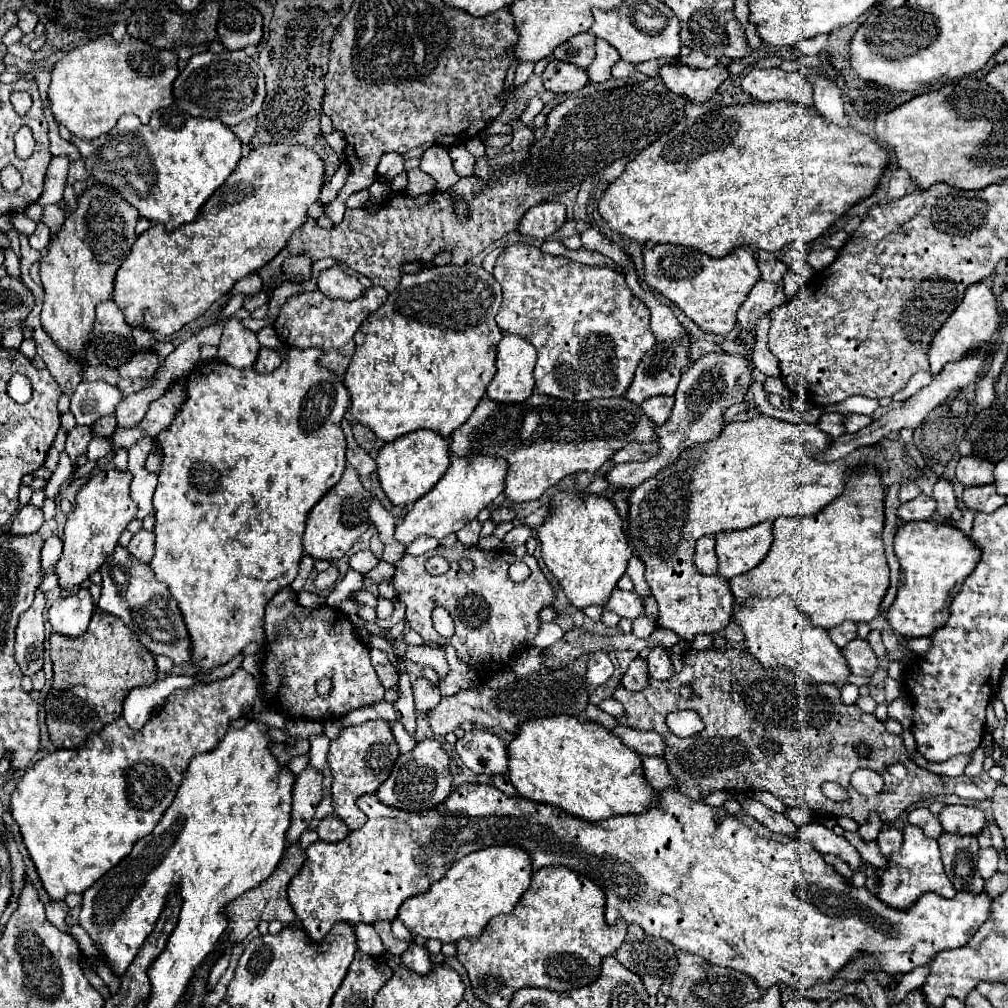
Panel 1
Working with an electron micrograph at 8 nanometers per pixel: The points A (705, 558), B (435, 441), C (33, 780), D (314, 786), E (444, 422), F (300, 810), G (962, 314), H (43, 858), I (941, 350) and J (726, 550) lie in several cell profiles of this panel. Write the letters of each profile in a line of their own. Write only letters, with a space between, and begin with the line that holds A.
A
B
C H
D F
E
G I
J

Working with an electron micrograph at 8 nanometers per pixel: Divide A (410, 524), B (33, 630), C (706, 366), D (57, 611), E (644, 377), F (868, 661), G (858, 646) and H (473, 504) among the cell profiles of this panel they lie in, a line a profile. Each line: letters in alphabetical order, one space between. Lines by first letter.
A H
B
C
D
E
F G

